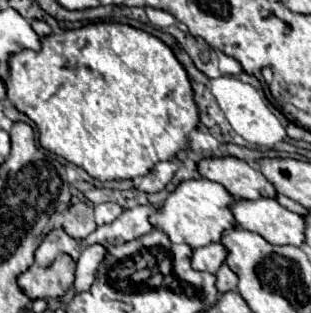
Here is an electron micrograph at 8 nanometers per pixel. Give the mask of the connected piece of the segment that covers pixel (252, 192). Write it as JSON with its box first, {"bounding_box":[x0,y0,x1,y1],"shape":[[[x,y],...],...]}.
{"bounding_box":[199,157,277,201],"shape":[[[235,157],[203,159],[199,163],[199,173],[209,181],[221,183],[235,199],[253,201],[261,197],[277,197],[277,189],[259,169]]]}

